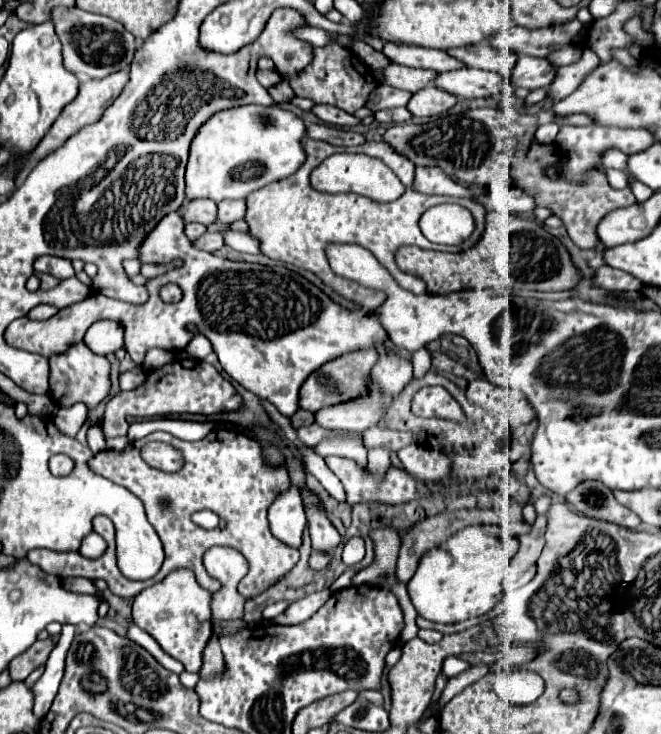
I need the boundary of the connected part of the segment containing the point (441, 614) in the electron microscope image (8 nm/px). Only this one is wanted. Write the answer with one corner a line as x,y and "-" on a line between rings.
468,526
450,536
440,548
430,550
408,582
410,600
418,616
456,624
470,618
480,618
490,612
502,598
502,576
504,576
504,556
502,540
498,536
498,526

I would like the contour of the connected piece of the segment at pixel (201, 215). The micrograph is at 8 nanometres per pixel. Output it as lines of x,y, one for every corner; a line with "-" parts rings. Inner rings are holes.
190,200
182,206
180,216
184,222
200,222
204,226
216,222
216,202
214,200

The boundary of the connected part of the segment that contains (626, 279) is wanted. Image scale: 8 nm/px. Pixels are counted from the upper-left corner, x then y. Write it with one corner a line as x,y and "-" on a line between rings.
606,264
594,272
594,278
590,282
594,288
606,288
606,290
640,290
642,288
642,282
638,278

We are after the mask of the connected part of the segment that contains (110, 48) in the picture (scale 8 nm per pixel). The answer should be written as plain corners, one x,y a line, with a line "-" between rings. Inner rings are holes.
56,8
50,16
56,34
62,42
62,58
66,70
78,78
104,78
116,70
130,66
134,56
134,36
128,34
116,20
84,12
80,8

